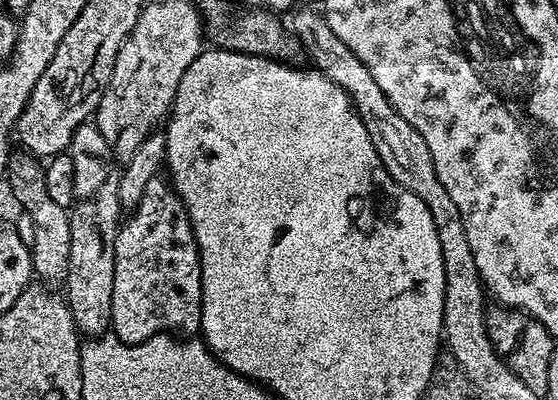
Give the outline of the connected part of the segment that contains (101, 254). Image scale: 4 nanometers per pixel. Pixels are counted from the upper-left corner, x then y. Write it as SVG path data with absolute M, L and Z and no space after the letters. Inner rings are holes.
M107 178L93 197L78 200L69 214L69 269L65 280L67 307L80 336L98 337L111 331L115 239L121 226L118 178Z

